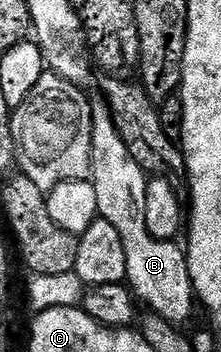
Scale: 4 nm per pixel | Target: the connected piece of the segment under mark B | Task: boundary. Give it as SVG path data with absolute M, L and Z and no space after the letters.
M106 104L91 107L91 186L97 191L97 211L102 220L113 223L125 246L126 284L140 302L171 325L186 326L191 312L197 309L197 294L189 275L187 250L175 241L162 241L149 235L145 224L145 191L148 174L129 155L125 139L117 131Z

